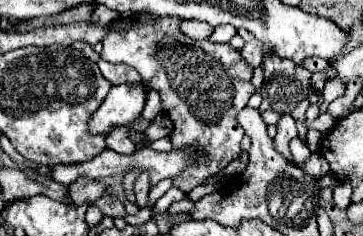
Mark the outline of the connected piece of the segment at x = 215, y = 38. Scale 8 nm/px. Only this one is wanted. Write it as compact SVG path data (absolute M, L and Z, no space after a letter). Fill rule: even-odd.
M218 26L214 28L214 34L210 36L212 42L230 42L236 36L236 28L234 26Z

